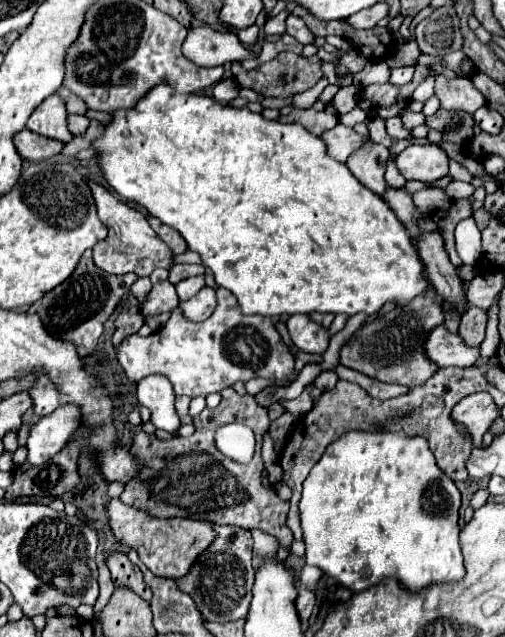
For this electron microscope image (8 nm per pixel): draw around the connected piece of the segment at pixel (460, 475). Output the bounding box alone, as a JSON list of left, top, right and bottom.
[279,366,485,540]

